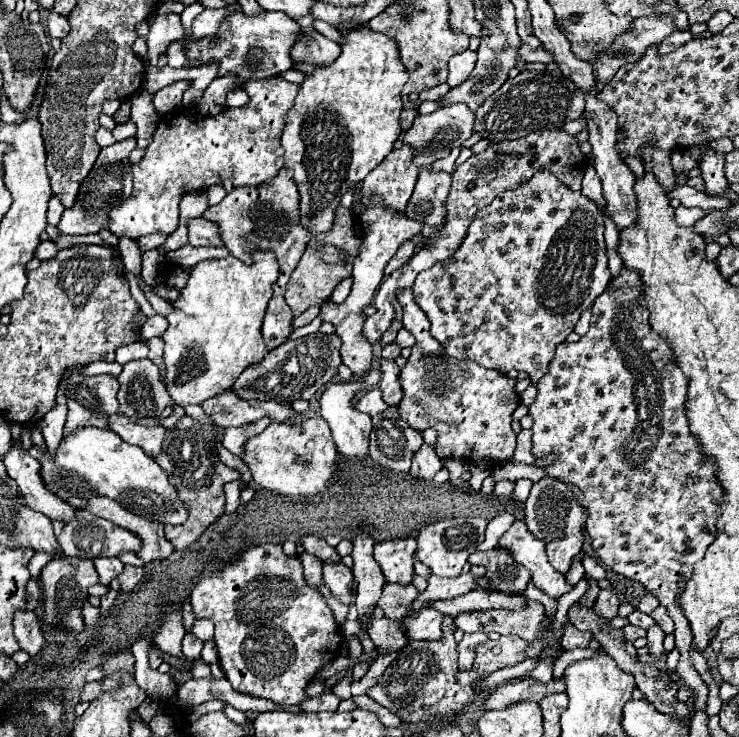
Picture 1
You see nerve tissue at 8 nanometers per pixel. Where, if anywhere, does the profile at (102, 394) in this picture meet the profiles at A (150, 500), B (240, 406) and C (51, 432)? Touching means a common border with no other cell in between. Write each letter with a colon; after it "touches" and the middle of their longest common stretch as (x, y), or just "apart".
A: touches (86, 426)
B: apart
C: touches (67, 410)

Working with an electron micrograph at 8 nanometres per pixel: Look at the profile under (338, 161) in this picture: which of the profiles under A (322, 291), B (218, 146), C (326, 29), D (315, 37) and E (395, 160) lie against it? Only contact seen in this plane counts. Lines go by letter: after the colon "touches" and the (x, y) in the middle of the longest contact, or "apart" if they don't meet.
A: touches (331, 224)
B: touches (284, 124)
C: touches (339, 33)
D: touches (320, 65)
E: touches (379, 164)

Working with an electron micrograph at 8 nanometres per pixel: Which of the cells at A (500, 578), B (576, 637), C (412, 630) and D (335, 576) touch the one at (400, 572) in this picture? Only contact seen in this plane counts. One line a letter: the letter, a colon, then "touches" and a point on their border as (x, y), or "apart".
A: apart
B: apart
C: apart
D: apart

